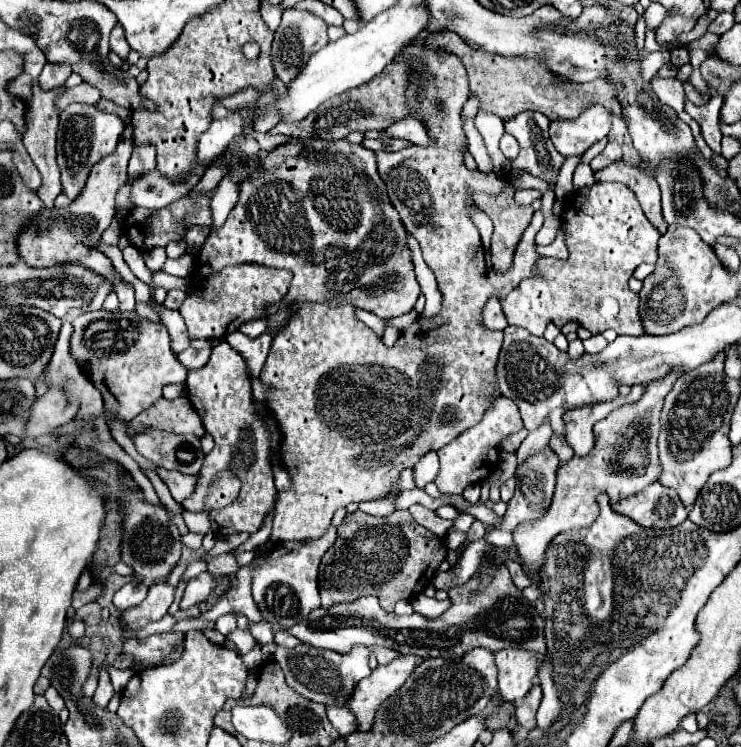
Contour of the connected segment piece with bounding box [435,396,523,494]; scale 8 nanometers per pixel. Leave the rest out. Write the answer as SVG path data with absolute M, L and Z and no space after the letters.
M505 396L497 398L491 404L491 408L485 412L483 420L475 426L475 432L463 432L449 446L445 446L437 452L439 460L441 460L441 468L435 478L439 492L441 494L461 494L463 488L467 488L469 484L477 484L483 478L487 478L491 472L495 472L497 462L499 462L501 440L521 428L523 428L523 420L519 416L517 406Z

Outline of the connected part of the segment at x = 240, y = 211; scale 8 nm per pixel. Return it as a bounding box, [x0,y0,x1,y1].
[195,140,421,318]

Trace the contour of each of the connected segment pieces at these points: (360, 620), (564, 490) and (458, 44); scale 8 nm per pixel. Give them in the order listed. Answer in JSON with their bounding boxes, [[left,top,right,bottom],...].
[[289,566,545,658],[513,368,683,586],[427,32,621,120]]

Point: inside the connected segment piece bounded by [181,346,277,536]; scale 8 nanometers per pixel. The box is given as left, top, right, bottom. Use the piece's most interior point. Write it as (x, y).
(220, 391)

